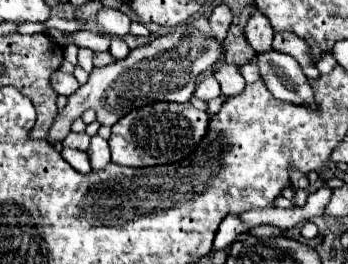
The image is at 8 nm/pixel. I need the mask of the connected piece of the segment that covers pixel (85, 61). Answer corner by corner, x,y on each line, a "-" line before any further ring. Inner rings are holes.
79,48
79,62
77,62
85,72
93,70
93,52
89,48

